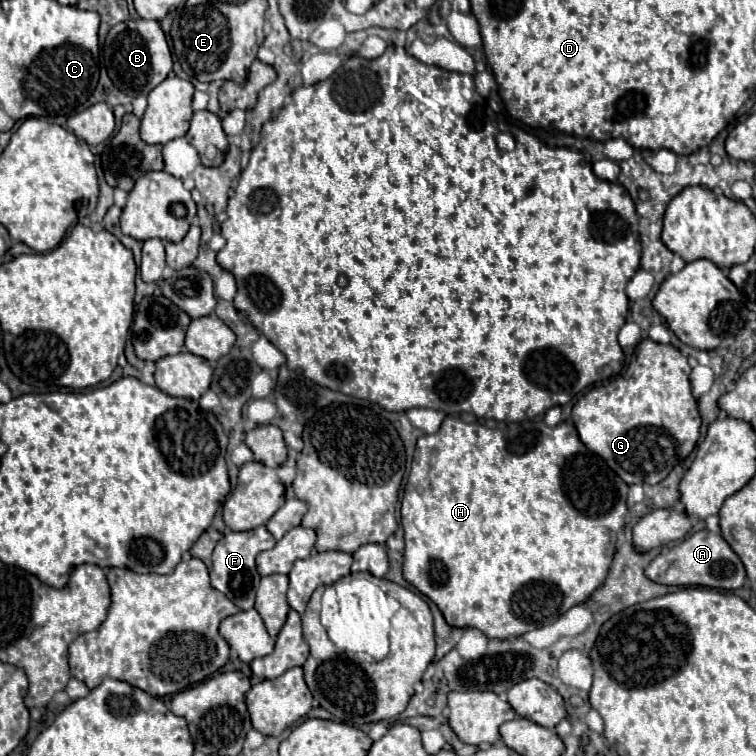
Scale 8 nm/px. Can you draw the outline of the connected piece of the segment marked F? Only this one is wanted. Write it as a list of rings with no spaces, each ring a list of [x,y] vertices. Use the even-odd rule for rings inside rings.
[[[265,526],[247,530],[247,532],[233,532],[227,530],[225,536],[217,542],[213,550],[213,566],[211,566],[211,586],[223,592],[237,608],[249,610],[255,604],[255,592],[259,586],[259,572],[255,568],[255,556],[263,550],[269,550],[275,546],[273,534]]]

